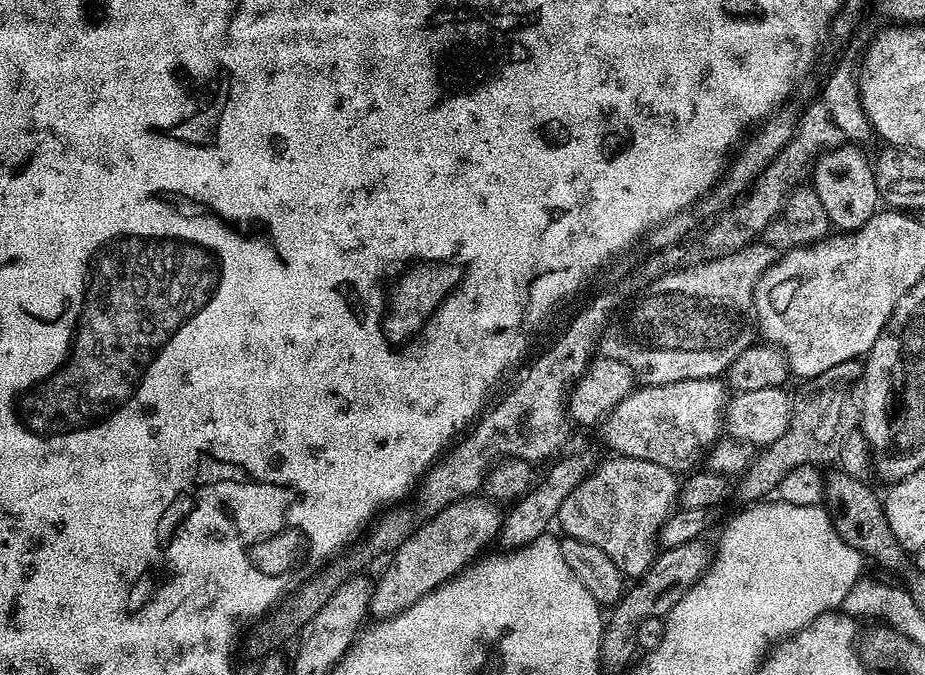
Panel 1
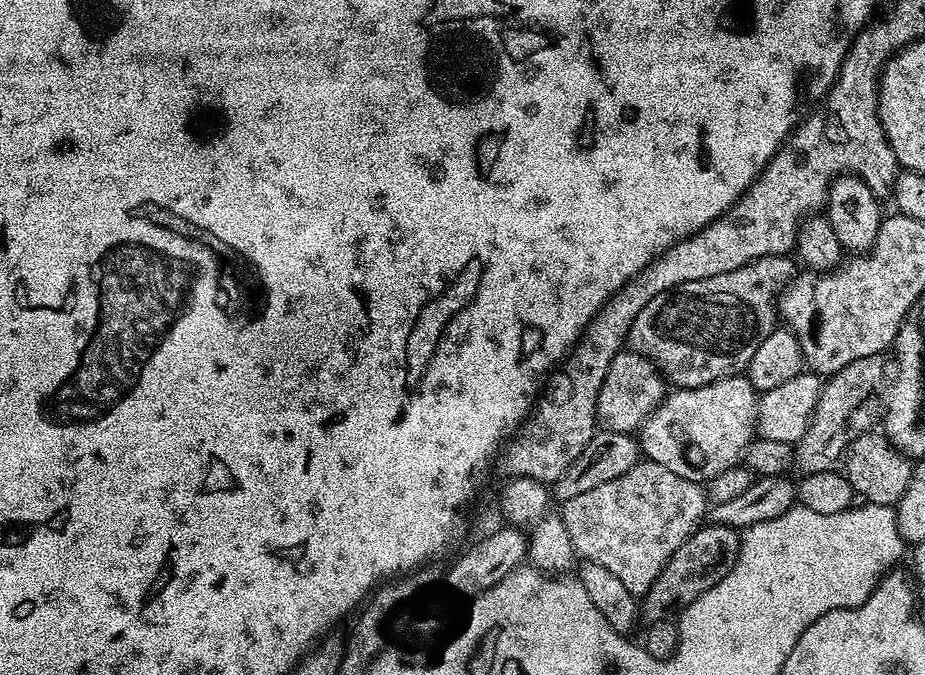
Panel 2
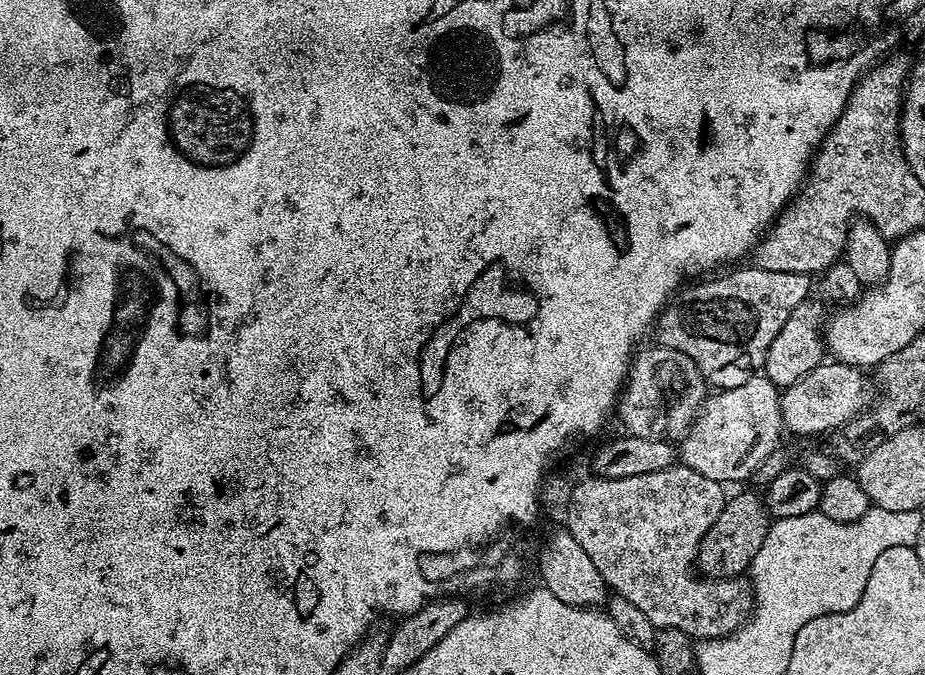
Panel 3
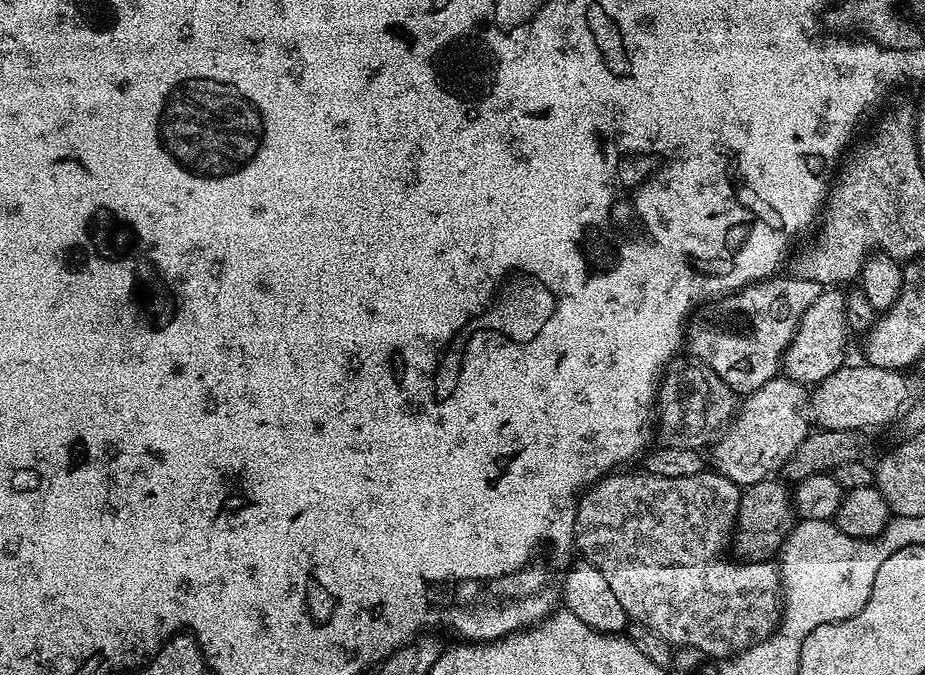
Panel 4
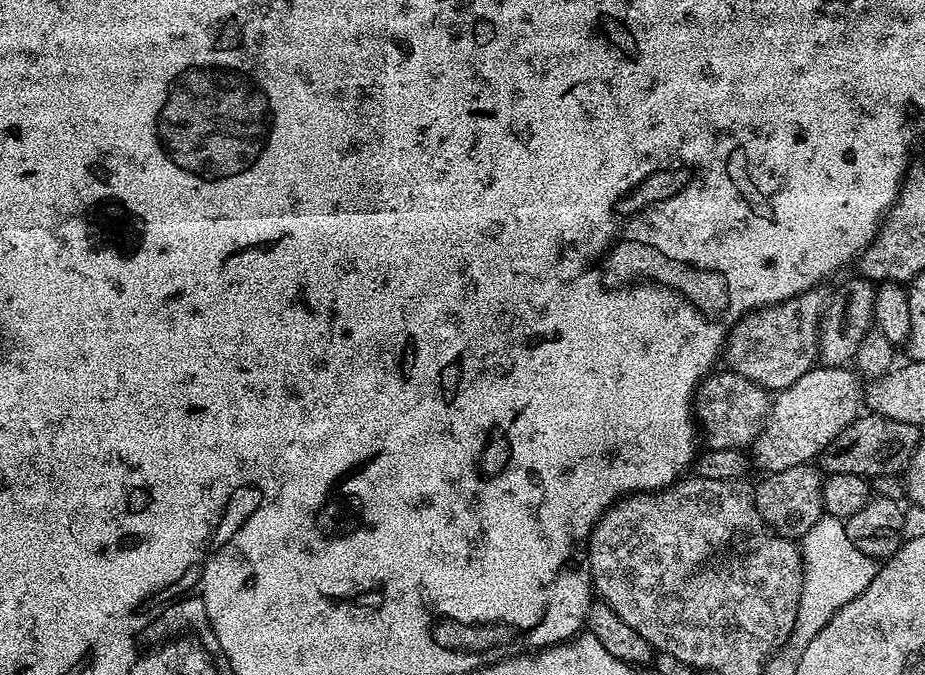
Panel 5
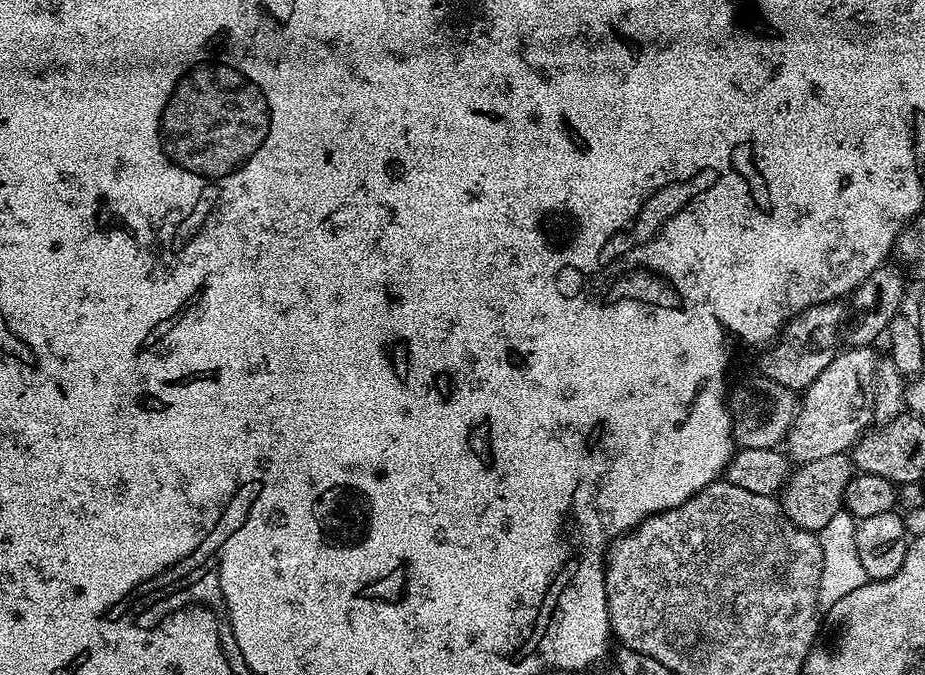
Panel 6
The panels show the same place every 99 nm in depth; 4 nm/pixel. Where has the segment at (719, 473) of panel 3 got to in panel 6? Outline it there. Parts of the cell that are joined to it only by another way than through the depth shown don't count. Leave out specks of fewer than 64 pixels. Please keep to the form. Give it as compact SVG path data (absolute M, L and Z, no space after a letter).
M871 347L848 348L841 351L830 362L830 366L826 366L826 370L822 370L822 374L818 374L818 378L814 378L811 386L804 389L798 400L796 417L792 423L792 428L788 431L786 437L786 445L788 444L788 448L786 447L787 455L797 465L803 466L815 460L830 458L830 454L847 453L852 445L865 432L869 431L870 425L873 423L872 385L875 382L875 370L878 361L877 354L875 355L872 351Z

